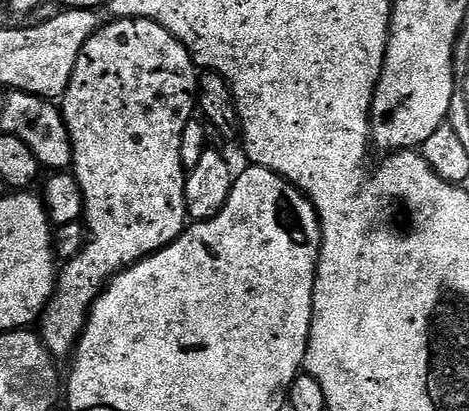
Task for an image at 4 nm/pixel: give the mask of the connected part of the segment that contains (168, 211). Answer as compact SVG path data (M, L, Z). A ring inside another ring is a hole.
M138 17L110 22L110 25L109 22L102 24L83 47L63 98L65 122L73 140L71 172L80 183L85 199L83 221L87 226L87 240L84 249L60 270L59 288L39 318L39 336L57 359L68 358L76 350L85 332L89 311L101 290L124 269L167 248L187 228L187 170L181 162L179 147L187 123L195 117L198 66L193 64L193 57L183 43L159 23Z

